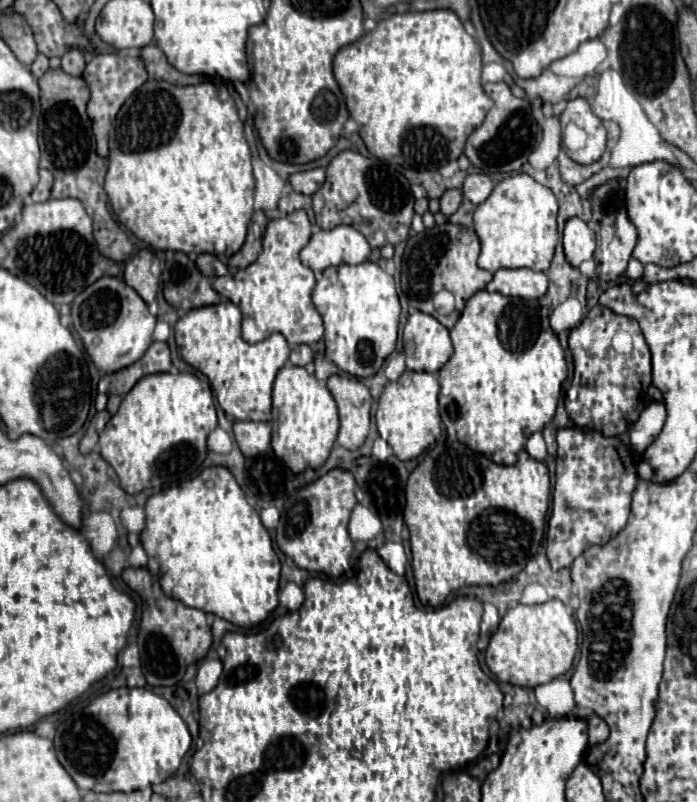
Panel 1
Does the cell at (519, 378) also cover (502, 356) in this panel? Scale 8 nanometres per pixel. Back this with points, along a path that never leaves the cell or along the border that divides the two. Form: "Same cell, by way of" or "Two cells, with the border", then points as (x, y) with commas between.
Same cell, by way of (508, 366)

